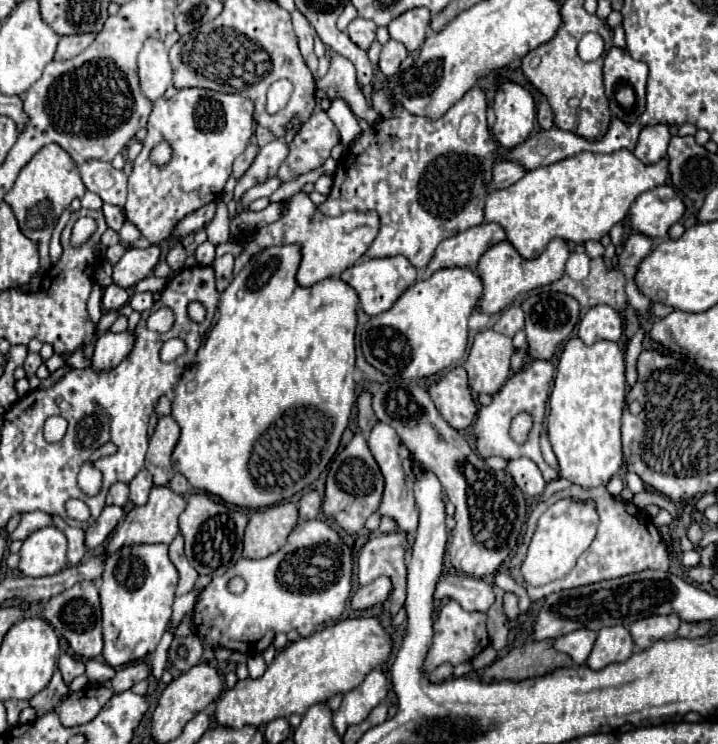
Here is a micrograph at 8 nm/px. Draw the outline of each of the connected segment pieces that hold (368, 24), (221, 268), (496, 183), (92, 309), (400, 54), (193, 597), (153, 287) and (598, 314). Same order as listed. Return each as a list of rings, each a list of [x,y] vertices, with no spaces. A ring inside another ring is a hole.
[[[354,18],[348,28],[346,28],[346,34],[350,36],[350,40],[354,44],[358,44],[362,50],[368,50],[370,44],[374,42],[376,38],[376,24],[372,20],[366,20],[366,18]]]
[[[224,256],[224,258],[216,258],[214,260],[214,270],[216,270],[216,276],[222,278],[232,278],[232,268],[234,268],[234,258],[232,256]]]
[[[498,160],[494,166],[494,178],[492,178],[492,188],[508,188],[512,184],[516,184],[522,176],[526,174],[524,166],[512,160]]]
[[[98,284],[94,286],[92,298],[88,300],[88,312],[90,312],[90,318],[92,318],[94,326],[98,326],[100,316],[102,316],[102,288]]]
[[[388,40],[384,46],[382,46],[382,52],[380,52],[380,62],[378,62],[378,68],[384,76],[394,76],[398,74],[398,68],[400,68],[400,62],[408,56],[406,48],[402,42],[398,40]]]
[[[192,590],[192,592],[188,592],[188,594],[184,594],[184,596],[180,596],[180,598],[174,600],[174,612],[172,612],[172,622],[174,622],[174,626],[172,626],[172,630],[178,626],[180,618],[196,606],[198,594],[200,594],[200,590]]]
[[[148,276],[136,284],[136,292],[146,292],[146,290],[148,292],[160,292],[164,288],[164,284],[166,284],[166,280],[156,278],[156,276]]]
[[[594,306],[586,312],[578,326],[580,340],[584,344],[594,344],[596,340],[618,340],[622,336],[622,318],[610,306]]]

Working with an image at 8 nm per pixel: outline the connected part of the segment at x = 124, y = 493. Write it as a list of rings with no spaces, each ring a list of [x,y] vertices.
[[[124,482],[112,484],[108,490],[108,496],[106,496],[106,504],[126,506],[126,502],[128,502],[128,484],[124,484]]]

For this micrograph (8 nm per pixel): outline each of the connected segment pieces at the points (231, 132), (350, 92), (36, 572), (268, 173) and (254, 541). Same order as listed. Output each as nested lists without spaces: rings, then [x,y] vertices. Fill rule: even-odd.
[[[182,88],[182,90],[178,90],[178,94],[174,98],[170,98],[170,100],[168,98],[158,98],[154,102],[152,112],[150,112],[150,118],[148,118],[148,136],[144,140],[144,148],[138,154],[138,158],[134,160],[134,170],[132,170],[130,178],[128,178],[128,200],[126,200],[126,220],[130,220],[134,226],[138,226],[138,230],[142,230],[142,236],[146,240],[150,240],[152,244],[160,244],[162,240],[170,238],[172,232],[174,232],[174,228],[182,222],[184,216],[192,214],[194,210],[198,210],[200,206],[216,200],[222,194],[222,188],[224,188],[228,176],[232,174],[232,162],[244,152],[244,148],[248,146],[248,142],[250,142],[250,138],[254,134],[254,118],[252,118],[252,112],[254,112],[254,102],[250,98],[244,98],[244,96],[238,96],[238,94],[222,94],[222,92],[214,92],[214,90],[206,90],[206,88]],[[160,142],[168,142],[170,148],[172,148],[172,158],[170,158],[170,162],[166,166],[158,166],[158,164],[154,164],[150,160],[152,148],[156,148]]]
[[[334,54],[330,58],[330,70],[326,76],[322,76],[316,82],[316,98],[320,100],[336,100],[342,98],[350,110],[358,116],[368,120],[368,124],[376,122],[376,118],[380,118],[378,112],[372,110],[372,106],[368,106],[362,88],[356,80],[356,70],[352,66],[352,62],[348,62],[344,56]]]
[[[54,524],[32,532],[20,548],[18,568],[24,576],[50,576],[66,564],[66,536]]]
[[[274,140],[266,146],[262,146],[256,160],[252,162],[252,166],[238,180],[236,190],[234,190],[234,198],[240,198],[248,188],[252,188],[256,184],[264,184],[266,180],[276,176],[278,168],[286,160],[286,156],[288,156],[288,146],[282,140]]]
[[[280,502],[256,510],[244,536],[244,558],[266,558],[284,546],[290,530],[298,520],[298,506]]]

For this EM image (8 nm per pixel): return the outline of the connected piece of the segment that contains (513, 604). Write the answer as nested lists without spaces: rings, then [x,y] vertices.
[[[512,592],[504,594],[504,612],[506,612],[508,620],[518,616],[518,600],[516,600],[516,596]]]

